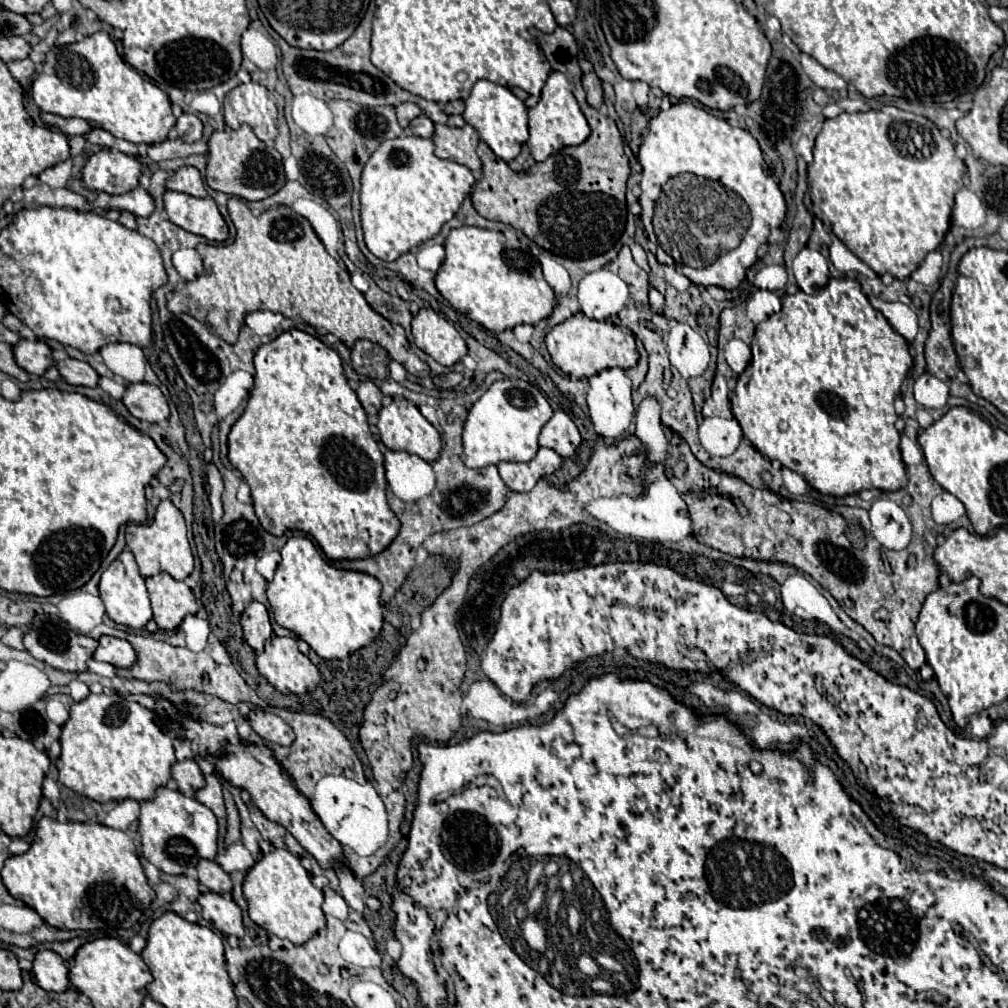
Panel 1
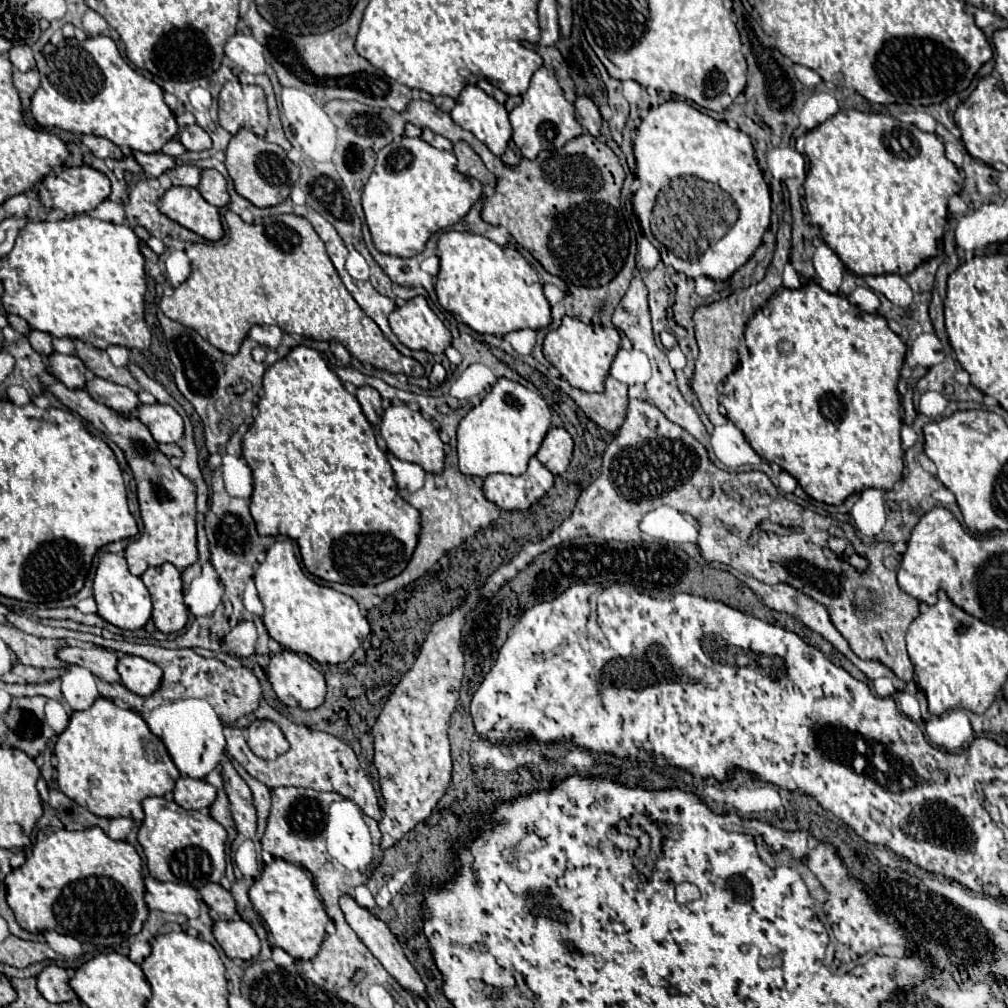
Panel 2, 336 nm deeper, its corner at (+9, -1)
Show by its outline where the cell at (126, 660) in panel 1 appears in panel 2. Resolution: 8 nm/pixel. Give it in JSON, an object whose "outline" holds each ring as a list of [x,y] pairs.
{"outline":[[[125,655],[123,659],[119,659],[117,671],[121,675],[121,683],[141,697],[153,695],[161,687],[163,671],[143,657]]]}

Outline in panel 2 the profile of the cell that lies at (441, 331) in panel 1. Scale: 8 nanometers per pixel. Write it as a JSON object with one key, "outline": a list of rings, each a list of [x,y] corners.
{"outline":[[[415,297],[415,299],[405,301],[403,307],[397,307],[389,315],[389,323],[391,323],[391,329],[397,335],[397,339],[405,347],[409,347],[409,349],[423,349],[423,351],[429,351],[429,353],[443,353],[445,347],[451,345],[451,333],[449,333],[449,329],[431,311],[431,307],[427,305],[425,297]]]}

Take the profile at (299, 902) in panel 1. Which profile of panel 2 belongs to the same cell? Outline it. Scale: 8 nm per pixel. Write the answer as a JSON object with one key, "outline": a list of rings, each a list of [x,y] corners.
{"outline":[[[274,858],[273,863],[263,869],[263,875],[251,885],[249,897],[253,907],[267,923],[273,943],[277,947],[285,949],[295,959],[313,959],[319,953],[329,919],[323,903],[317,897],[309,871],[295,863]]]}

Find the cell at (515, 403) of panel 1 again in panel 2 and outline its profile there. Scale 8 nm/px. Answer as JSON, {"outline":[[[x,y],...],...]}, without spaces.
{"outline":[[[499,379],[491,393],[473,407],[457,429],[459,471],[485,479],[493,473],[521,475],[527,471],[529,459],[539,451],[541,441],[551,429],[551,409],[543,397],[517,381]]]}

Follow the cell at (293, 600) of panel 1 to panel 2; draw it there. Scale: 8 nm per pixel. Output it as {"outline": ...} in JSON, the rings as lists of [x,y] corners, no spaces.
{"outline":[[[279,541],[269,551],[265,561],[255,571],[255,585],[265,607],[263,623],[269,637],[281,647],[295,653],[305,653],[319,663],[337,665],[351,657],[351,653],[369,635],[369,623],[355,605],[355,599],[311,581],[299,567],[291,541]]]}

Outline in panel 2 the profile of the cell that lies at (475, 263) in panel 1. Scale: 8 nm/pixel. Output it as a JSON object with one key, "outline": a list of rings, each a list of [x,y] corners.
{"outline":[[[445,231],[437,245],[439,257],[439,275],[435,281],[435,291],[439,303],[463,325],[471,327],[477,333],[489,333],[495,337],[503,337],[511,331],[519,329],[543,329],[551,323],[551,307],[543,295],[543,285],[535,269],[527,263],[527,259],[511,247],[501,247],[483,235],[475,235],[469,231]]]}

